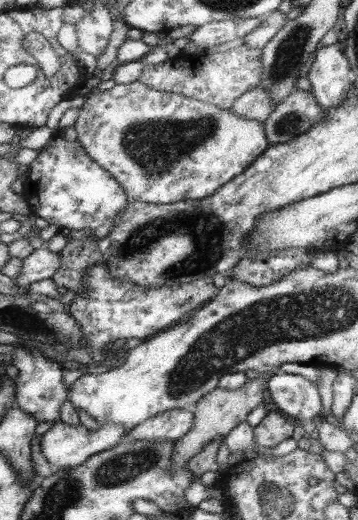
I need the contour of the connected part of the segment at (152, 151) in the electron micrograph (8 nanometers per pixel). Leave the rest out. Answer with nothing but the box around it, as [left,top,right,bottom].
[74,81,271,204]

